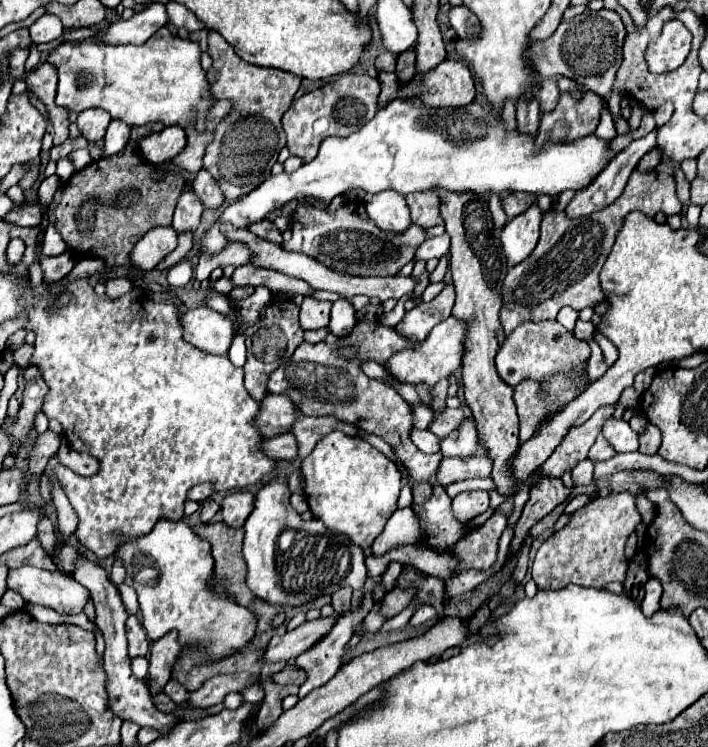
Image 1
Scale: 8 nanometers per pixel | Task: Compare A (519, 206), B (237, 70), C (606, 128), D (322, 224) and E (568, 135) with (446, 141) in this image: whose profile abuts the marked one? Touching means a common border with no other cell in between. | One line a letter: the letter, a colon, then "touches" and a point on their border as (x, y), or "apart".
A: touches (524, 191)
B: touches (252, 188)
C: touches (600, 137)
D: touches (319, 204)
E: touches (558, 142)

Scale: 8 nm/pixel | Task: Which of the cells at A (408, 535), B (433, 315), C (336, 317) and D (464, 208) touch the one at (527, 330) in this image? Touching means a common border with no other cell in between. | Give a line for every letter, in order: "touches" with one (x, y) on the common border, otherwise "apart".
A: apart
B: apart
C: apart
D: touches (497, 370)

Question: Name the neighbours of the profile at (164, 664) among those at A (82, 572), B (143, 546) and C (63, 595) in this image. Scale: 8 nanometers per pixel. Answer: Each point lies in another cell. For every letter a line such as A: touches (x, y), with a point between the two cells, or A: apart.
A: touches (148, 687)
B: touches (170, 631)
C: apart

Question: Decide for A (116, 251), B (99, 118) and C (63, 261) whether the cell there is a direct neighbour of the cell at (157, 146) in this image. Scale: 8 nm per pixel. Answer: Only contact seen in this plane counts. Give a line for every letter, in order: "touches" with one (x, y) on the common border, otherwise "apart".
A: touches (140, 148)
B: apart
C: apart

